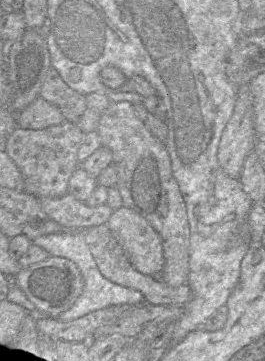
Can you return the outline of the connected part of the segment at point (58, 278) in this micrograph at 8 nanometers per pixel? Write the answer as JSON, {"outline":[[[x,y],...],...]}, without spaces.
{"outline":[[[50,256],[42,262],[22,267],[17,273],[17,282],[37,307],[38,316],[46,315],[54,318],[58,318],[60,314],[73,306],[85,286],[85,278],[78,265],[59,256]]]}

